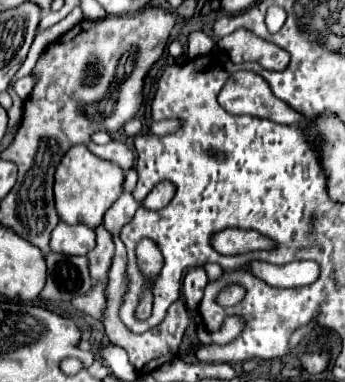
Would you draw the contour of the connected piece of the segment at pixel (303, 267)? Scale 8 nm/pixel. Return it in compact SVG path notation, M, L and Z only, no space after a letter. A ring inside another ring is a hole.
M304 260L304 262L290 262L286 266L272 266L266 262L252 262L250 270L254 276L262 278L270 286L276 288L292 288L292 286L306 286L318 278L318 264Z

